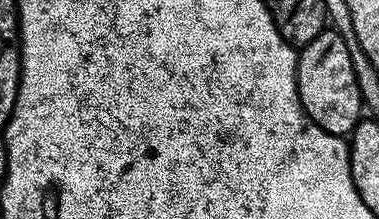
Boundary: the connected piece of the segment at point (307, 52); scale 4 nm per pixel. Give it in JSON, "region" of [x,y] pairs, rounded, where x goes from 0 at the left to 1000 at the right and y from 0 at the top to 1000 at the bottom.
{"region":[[[889,142],[844,146],[839,174],[789,224],[781,388],[792,479],[826,557],[884,621],[926,626],[942,557],[955,539],[955,470],[923,242]]]}

